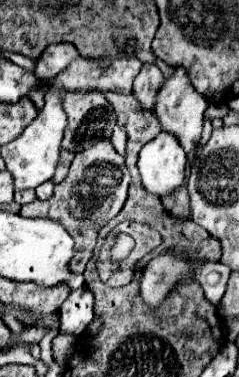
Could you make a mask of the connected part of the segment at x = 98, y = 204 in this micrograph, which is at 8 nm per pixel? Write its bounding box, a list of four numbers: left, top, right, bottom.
[19,139,130,273]

